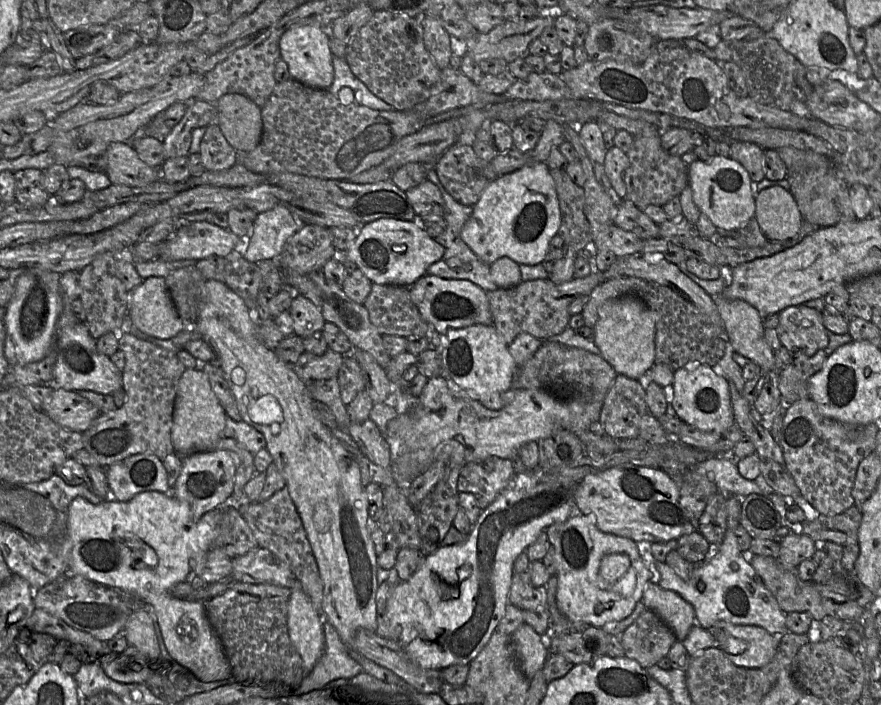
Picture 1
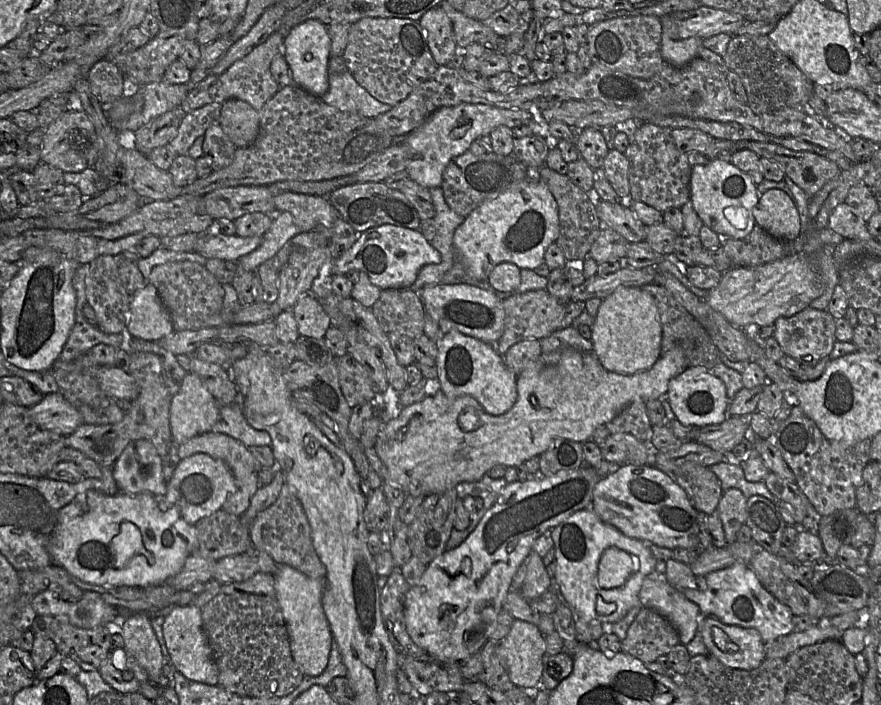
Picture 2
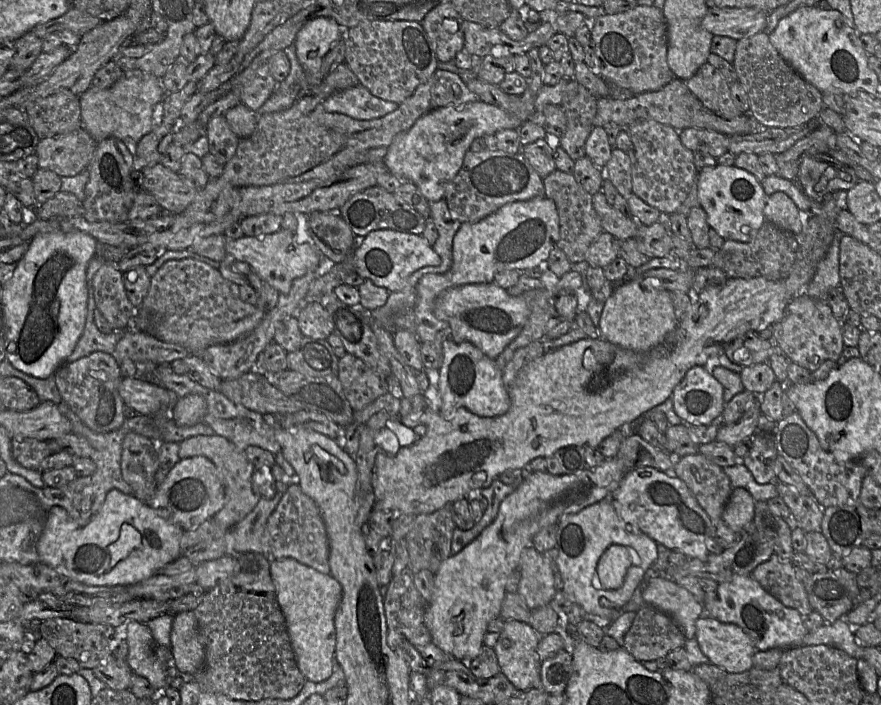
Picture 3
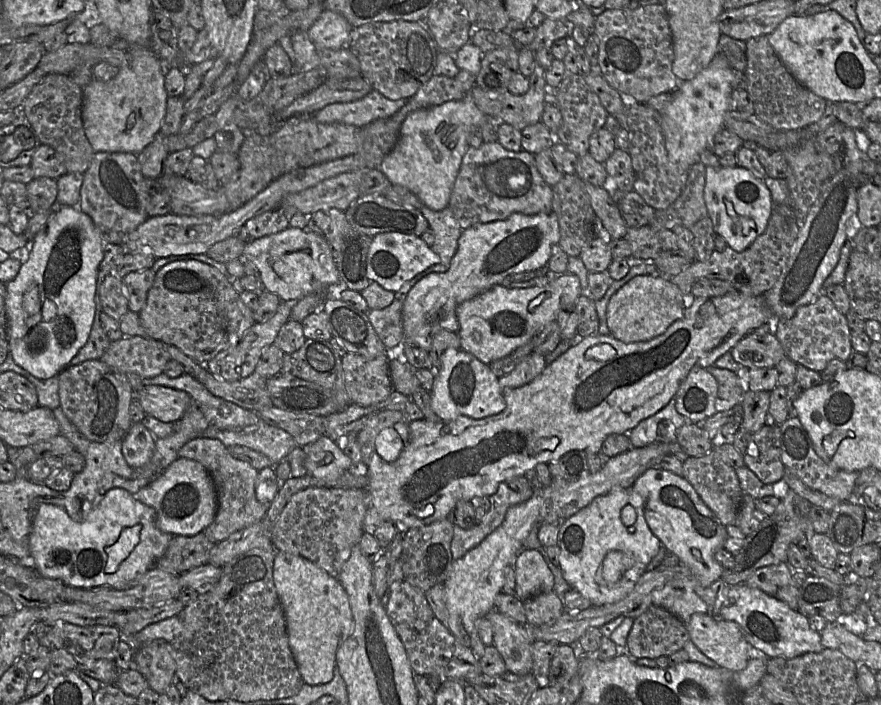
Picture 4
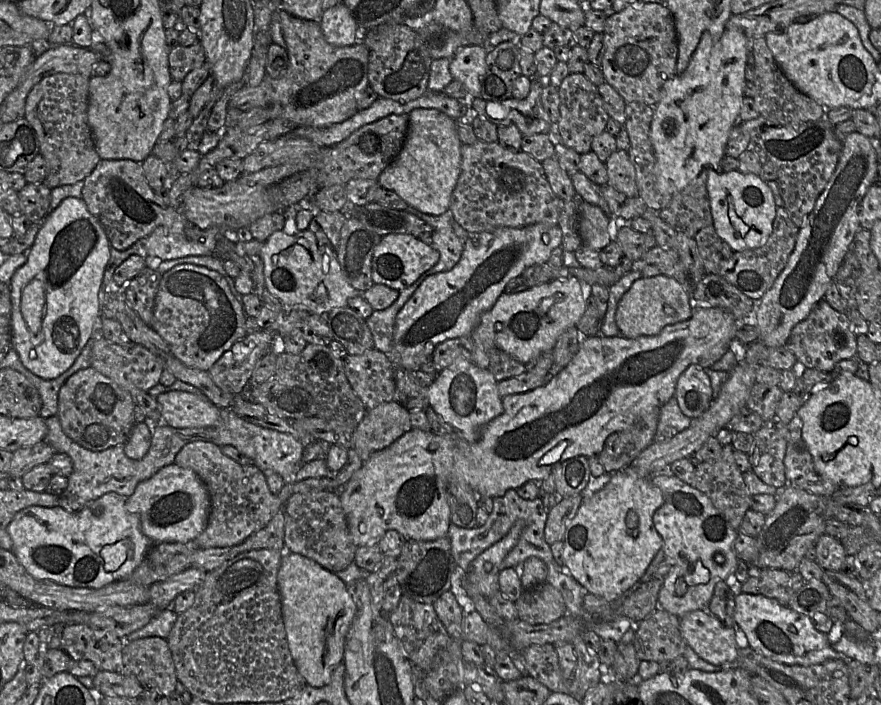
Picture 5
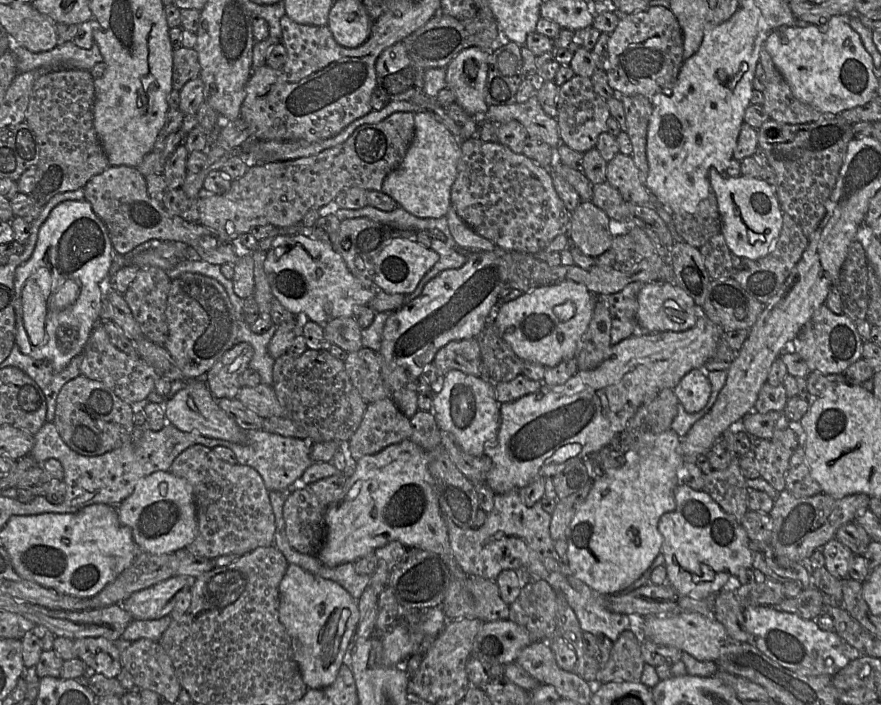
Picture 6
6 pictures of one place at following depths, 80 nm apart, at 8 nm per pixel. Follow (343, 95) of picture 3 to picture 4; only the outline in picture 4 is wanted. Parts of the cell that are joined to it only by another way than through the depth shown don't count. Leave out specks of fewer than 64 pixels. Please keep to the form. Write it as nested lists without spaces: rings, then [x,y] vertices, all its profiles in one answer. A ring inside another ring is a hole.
[[[372,90],[353,102],[328,104],[314,113],[313,118],[320,123],[342,123],[364,127],[373,121],[393,116],[405,103],[406,99],[391,100]]]

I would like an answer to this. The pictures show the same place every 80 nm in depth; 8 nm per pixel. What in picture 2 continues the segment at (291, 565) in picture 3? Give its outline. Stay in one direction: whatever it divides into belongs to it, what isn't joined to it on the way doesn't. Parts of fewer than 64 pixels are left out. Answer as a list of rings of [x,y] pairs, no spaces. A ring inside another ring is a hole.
[[[277,564],[277,570],[273,576],[277,601],[288,632],[292,657],[303,675],[318,676],[328,664],[332,642],[332,632],[322,607],[324,580],[310,578],[284,564]]]

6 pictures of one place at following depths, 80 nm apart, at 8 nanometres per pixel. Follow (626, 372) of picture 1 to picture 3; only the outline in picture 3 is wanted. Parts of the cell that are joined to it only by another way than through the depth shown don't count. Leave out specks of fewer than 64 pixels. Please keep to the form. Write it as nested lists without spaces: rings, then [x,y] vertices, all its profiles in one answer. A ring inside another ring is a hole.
[[[632,278],[615,284],[615,290],[604,304],[598,330],[601,338],[612,344],[645,352],[662,342],[677,323],[670,292],[655,279]]]

